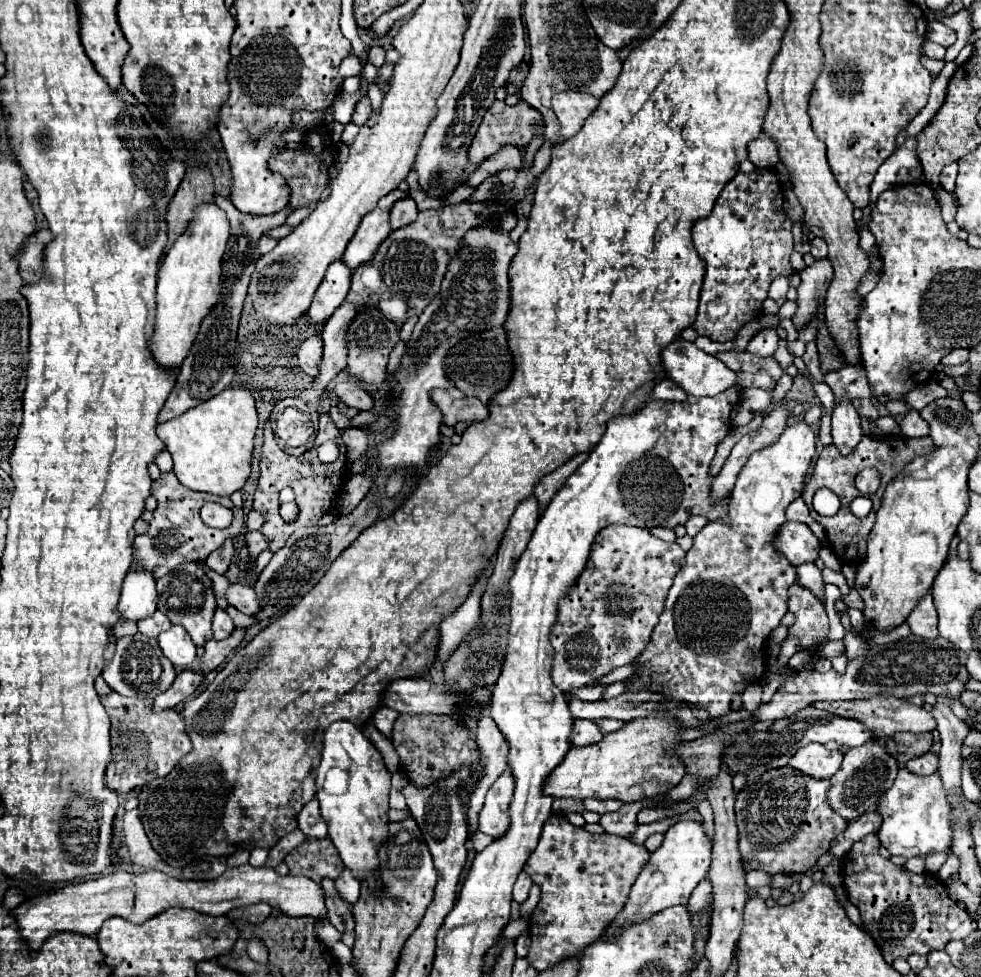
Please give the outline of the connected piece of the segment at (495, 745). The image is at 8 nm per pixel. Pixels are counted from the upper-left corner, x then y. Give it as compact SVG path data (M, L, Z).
M483 716L477 722L477 746L483 756L483 774L469 800L471 834L477 830L477 818L479 818L481 806L483 806L485 792L507 768L507 742L505 742L503 734L499 732L499 728L495 726L491 716Z

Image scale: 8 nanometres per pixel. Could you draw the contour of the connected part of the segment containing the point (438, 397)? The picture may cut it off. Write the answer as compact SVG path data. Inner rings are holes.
M457 388L447 390L433 390L433 402L443 412L443 422L447 426L455 426L457 422L481 422L489 416L489 408L481 404L479 398L469 398Z

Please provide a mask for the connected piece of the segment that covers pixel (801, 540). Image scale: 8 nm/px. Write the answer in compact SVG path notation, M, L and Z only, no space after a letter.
M785 522L777 530L773 546L791 562L791 566L799 566L805 562L815 562L815 558L819 556L821 542L813 536L807 524Z

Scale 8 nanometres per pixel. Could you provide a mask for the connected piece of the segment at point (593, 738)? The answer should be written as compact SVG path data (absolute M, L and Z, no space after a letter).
M575 720L575 734L571 734L571 742L575 742L575 746L583 746L583 744L593 744L599 742L605 736L605 732L591 720Z

